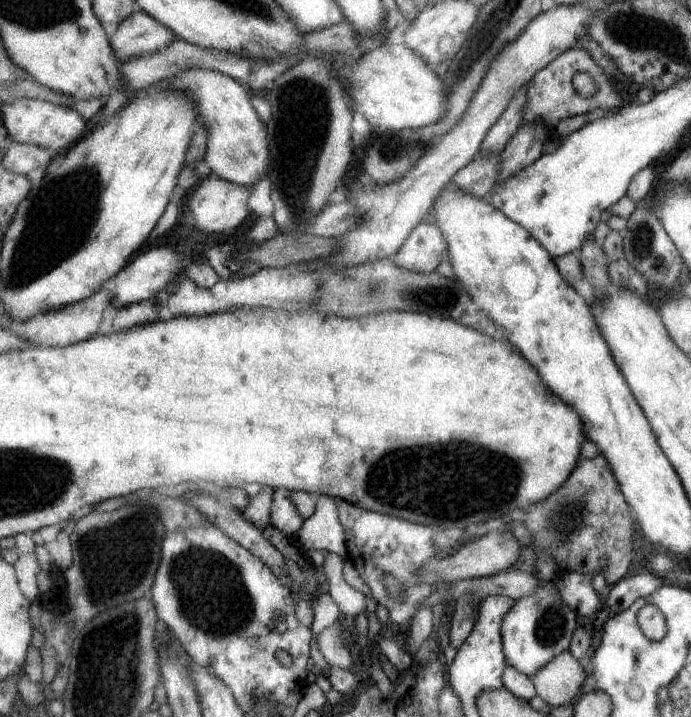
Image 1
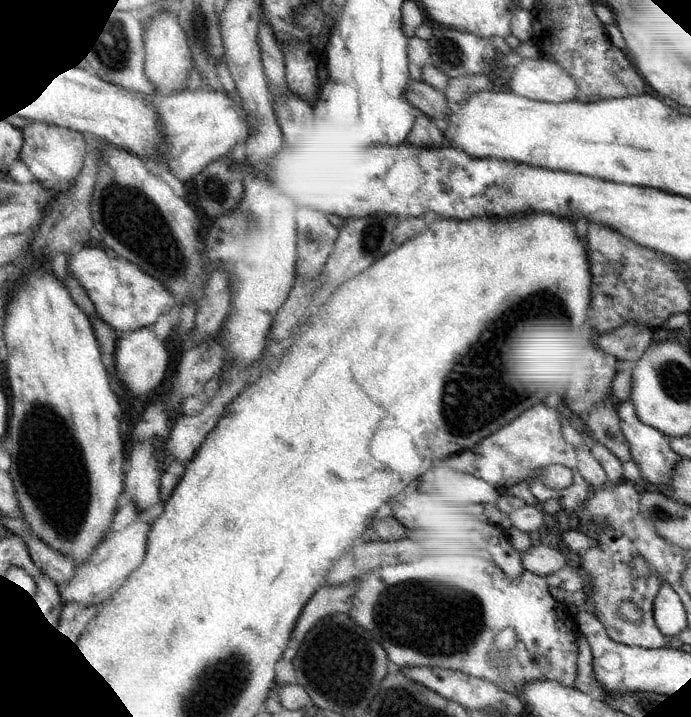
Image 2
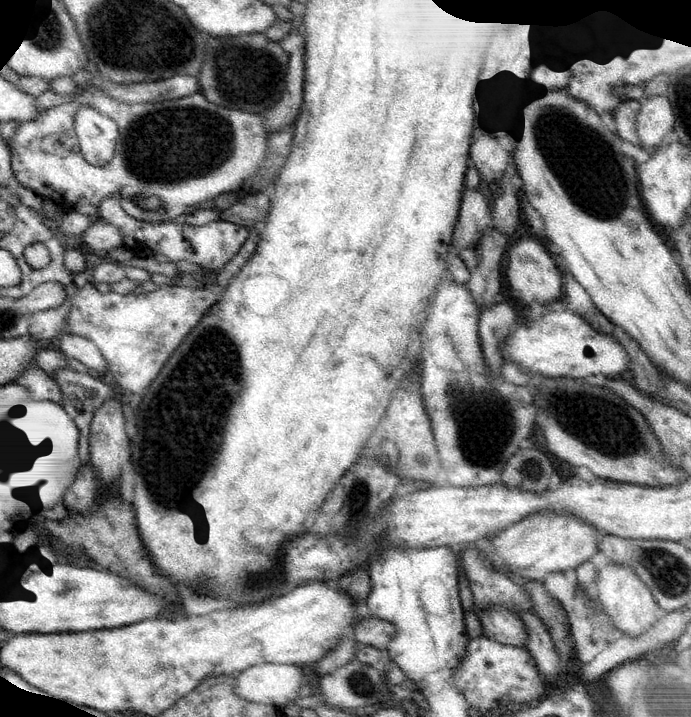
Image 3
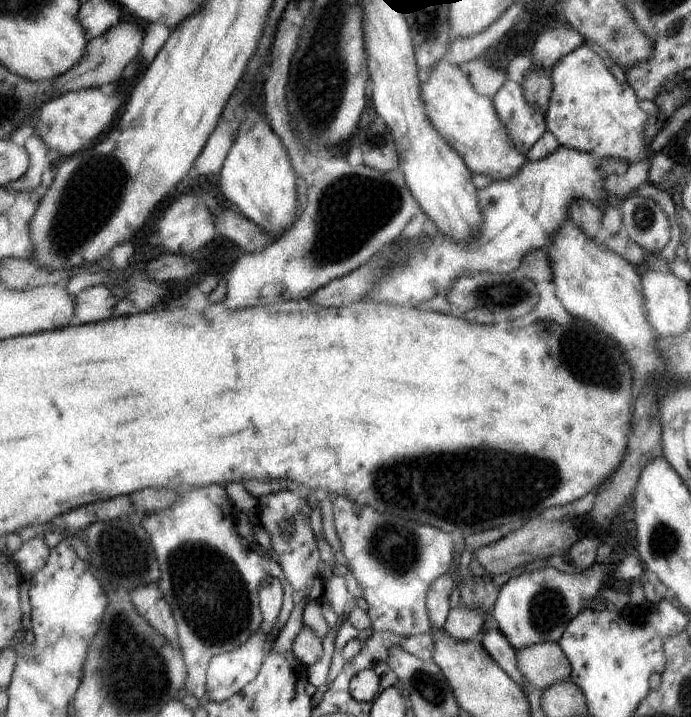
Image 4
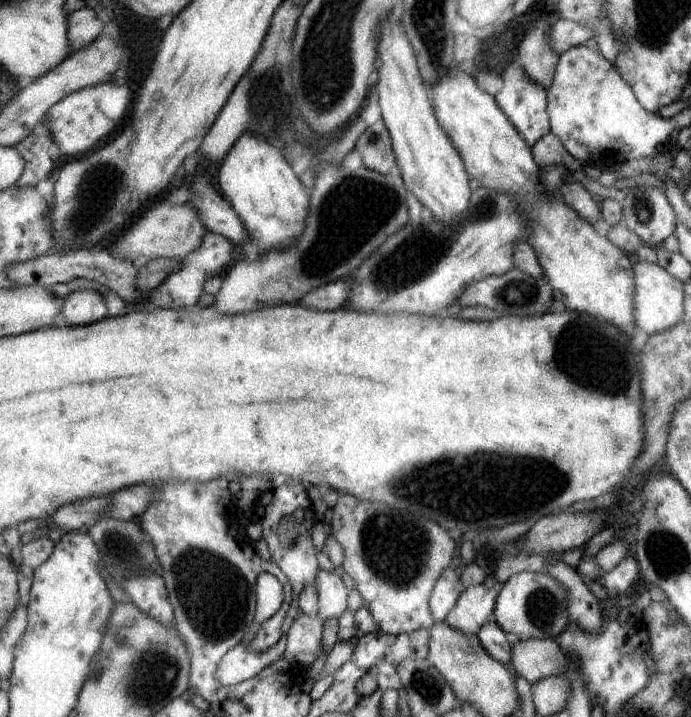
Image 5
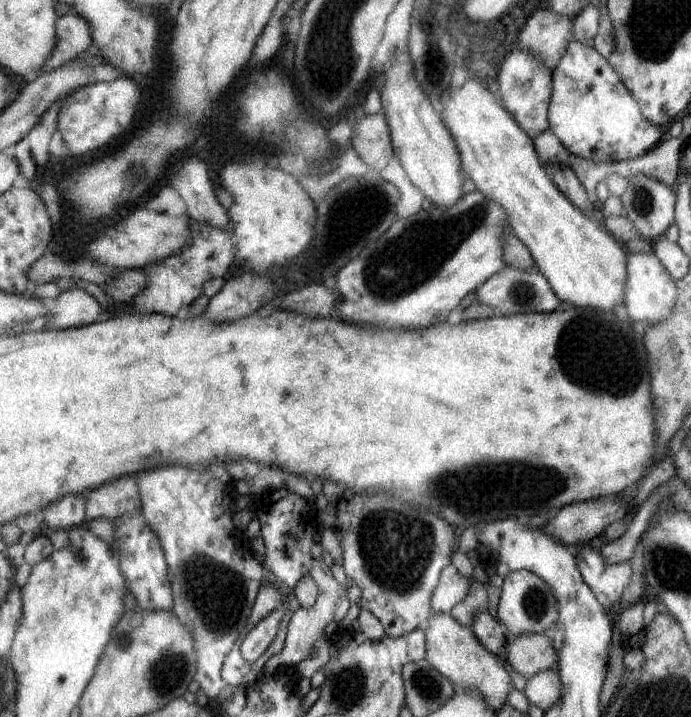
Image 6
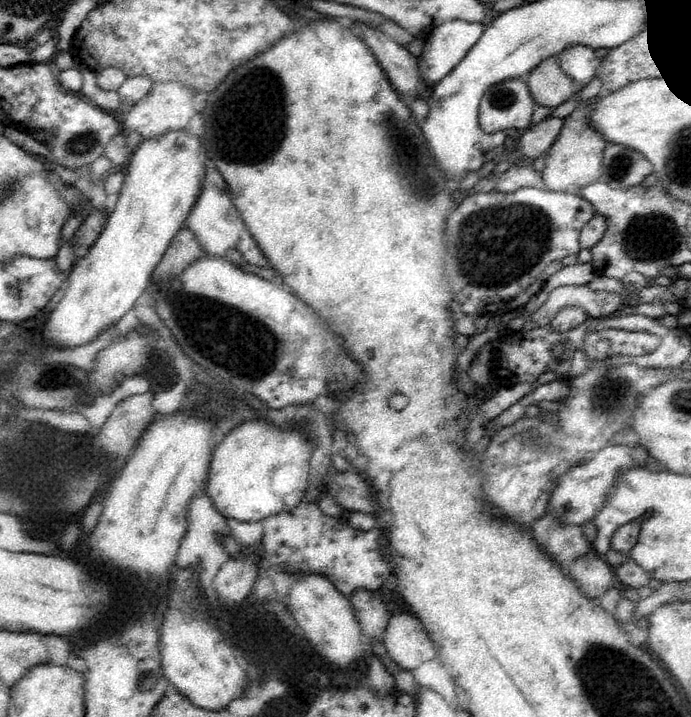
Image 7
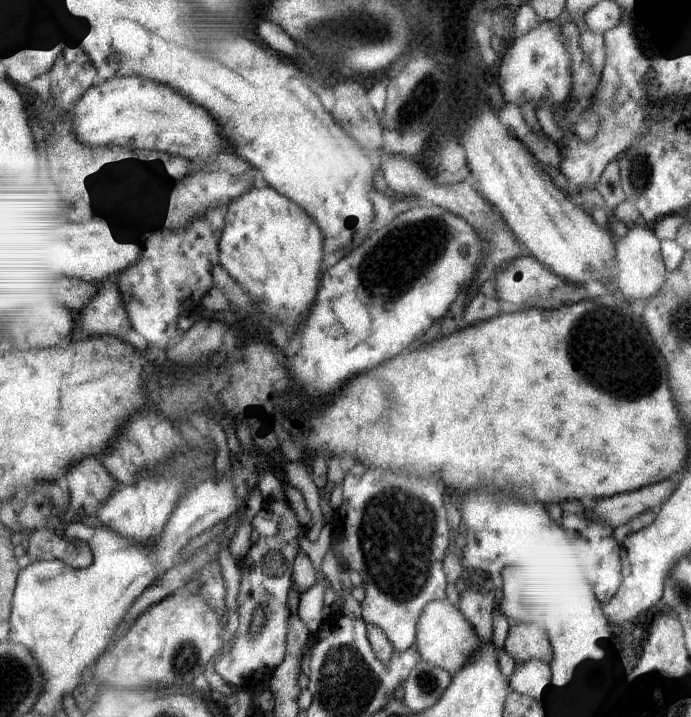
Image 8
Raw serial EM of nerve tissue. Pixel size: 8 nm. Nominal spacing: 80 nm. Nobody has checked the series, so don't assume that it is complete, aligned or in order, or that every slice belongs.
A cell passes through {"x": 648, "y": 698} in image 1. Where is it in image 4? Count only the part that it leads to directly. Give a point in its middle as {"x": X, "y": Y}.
{"x": 614, "y": 654}

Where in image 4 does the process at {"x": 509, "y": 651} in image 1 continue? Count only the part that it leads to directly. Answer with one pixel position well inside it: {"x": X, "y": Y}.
{"x": 536, "y": 606}

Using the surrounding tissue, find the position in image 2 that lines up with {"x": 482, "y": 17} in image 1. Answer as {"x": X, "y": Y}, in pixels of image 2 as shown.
{"x": 183, "y": 28}

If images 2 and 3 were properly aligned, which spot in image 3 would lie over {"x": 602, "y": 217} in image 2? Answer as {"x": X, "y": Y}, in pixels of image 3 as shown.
{"x": 155, "y": 580}

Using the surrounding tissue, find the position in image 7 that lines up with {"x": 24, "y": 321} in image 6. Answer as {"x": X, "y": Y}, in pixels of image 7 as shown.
{"x": 426, "y": 672}

